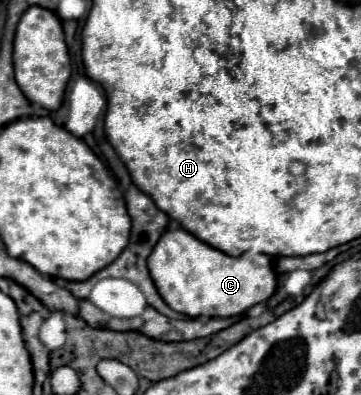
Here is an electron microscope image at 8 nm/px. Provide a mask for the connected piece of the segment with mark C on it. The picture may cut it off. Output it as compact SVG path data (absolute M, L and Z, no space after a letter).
M175 229L175 231L165 231L163 239L159 239L159 243L155 245L155 251L149 255L147 259L149 263L149 271L151 277L155 279L155 285L159 289L159 293L163 295L165 303L189 317L233 317L239 315L243 311L247 311L249 307L267 301L275 289L277 289L277 273L273 269L273 261L269 255L265 253L251 253L245 251L239 257L231 257L203 241L199 241L195 235L191 235L185 229Z

